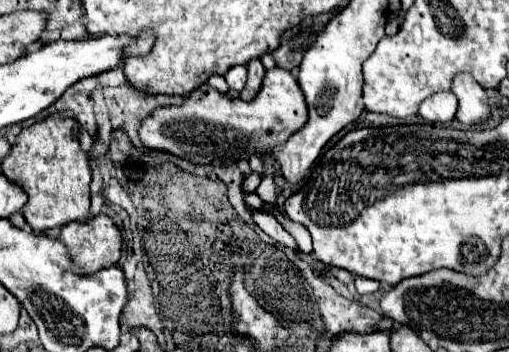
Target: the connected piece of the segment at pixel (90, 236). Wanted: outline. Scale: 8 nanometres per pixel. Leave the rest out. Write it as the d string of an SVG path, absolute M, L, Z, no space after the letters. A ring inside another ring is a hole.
M99 213L97 217L89 219L89 221L71 221L69 225L65 225L61 229L59 239L65 243L69 255L73 257L73 261L81 267L83 273L95 273L99 269L117 265L119 257L121 257L121 247L123 247L123 237L119 227L113 223L113 219L105 213Z

